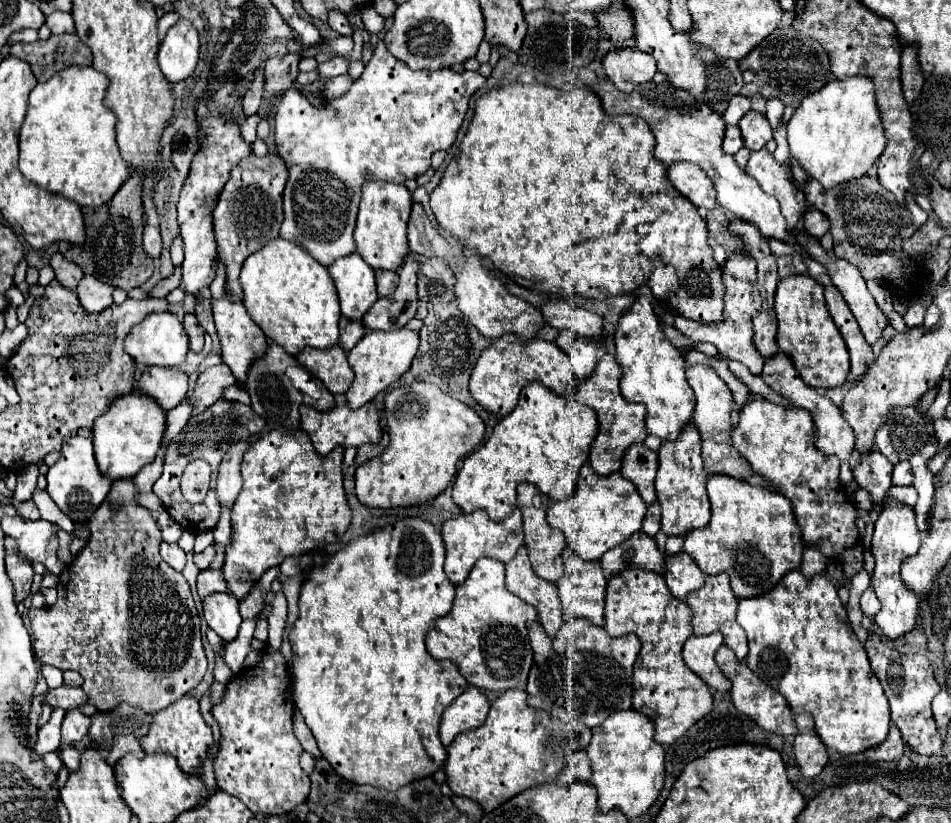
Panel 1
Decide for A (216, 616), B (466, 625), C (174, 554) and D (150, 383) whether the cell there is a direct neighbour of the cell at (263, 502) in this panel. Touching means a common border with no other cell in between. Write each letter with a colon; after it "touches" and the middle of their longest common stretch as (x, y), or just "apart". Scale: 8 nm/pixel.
A: touches (233, 596)
B: apart
C: apart
D: apart

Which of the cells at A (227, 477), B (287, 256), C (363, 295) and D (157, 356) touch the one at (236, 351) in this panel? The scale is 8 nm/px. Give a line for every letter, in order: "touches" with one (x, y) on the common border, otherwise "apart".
A: apart
B: touches (254, 321)
C: apart
D: apart

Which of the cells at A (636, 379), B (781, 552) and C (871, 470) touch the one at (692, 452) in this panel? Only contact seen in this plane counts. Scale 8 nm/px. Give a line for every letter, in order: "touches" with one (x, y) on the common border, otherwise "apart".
A: touches (678, 435)
B: touches (710, 509)
C: apart

